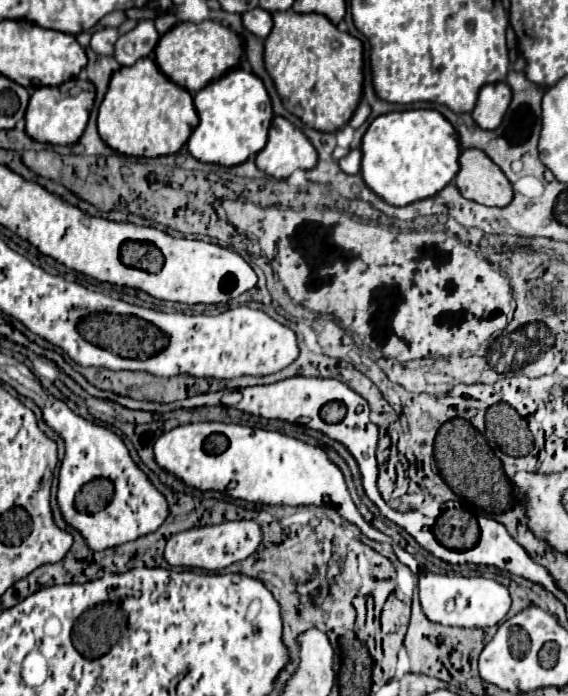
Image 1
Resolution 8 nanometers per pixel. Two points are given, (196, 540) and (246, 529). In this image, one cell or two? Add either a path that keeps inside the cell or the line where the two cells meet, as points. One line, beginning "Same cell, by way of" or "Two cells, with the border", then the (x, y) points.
Same cell, by way of (200, 534), (212, 540)

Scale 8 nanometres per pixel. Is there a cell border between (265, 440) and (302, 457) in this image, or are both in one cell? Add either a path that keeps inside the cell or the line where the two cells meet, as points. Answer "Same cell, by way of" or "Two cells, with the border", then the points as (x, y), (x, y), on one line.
Same cell, by way of (284, 445)

